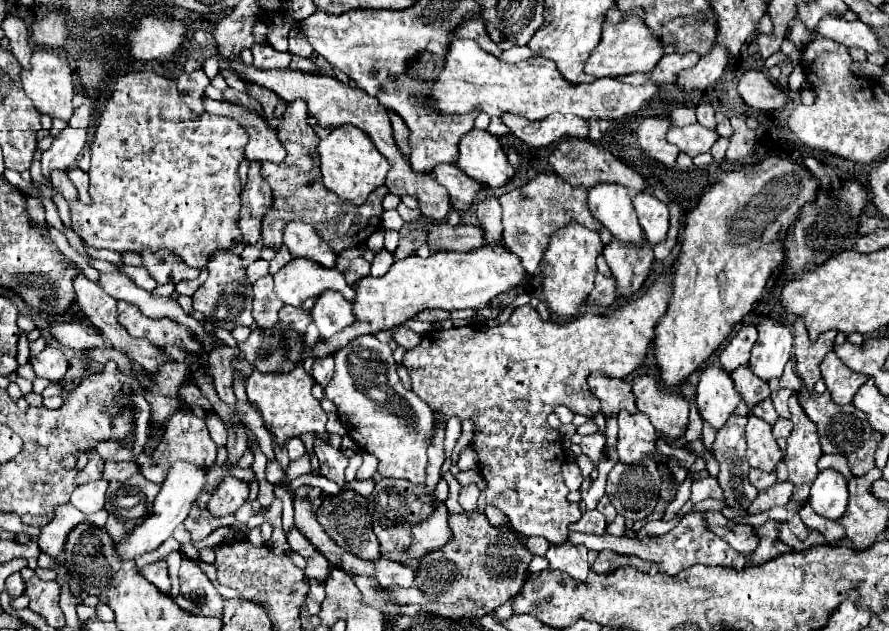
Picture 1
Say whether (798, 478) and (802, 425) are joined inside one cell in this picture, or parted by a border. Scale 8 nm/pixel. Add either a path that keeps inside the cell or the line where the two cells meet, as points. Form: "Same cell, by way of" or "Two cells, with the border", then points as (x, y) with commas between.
Same cell, by way of (800, 451)

